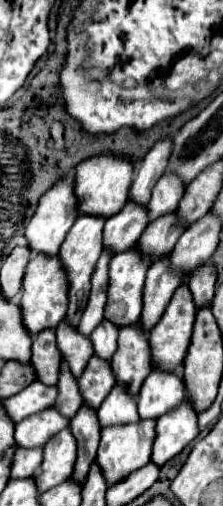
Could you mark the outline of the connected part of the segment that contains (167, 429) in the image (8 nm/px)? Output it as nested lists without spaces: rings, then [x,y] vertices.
[[[185,397],[181,401],[181,407],[175,407],[173,411],[157,419],[157,439],[153,445],[151,461],[155,461],[161,467],[177,453],[181,453],[183,447],[189,445],[197,435],[199,435],[199,415],[193,409],[191,399]]]

